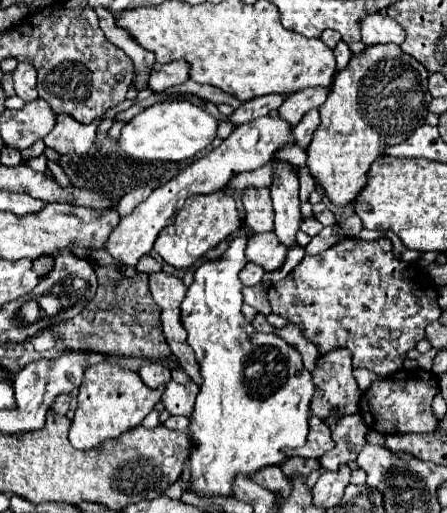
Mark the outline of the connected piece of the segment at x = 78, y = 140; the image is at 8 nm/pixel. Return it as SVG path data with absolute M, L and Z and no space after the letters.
M125 99L89 125L83 125L83 123L75 121L71 115L61 113L61 115L57 115L55 129L43 141L45 141L47 147L55 149L59 155L85 155L91 149L93 141L95 141L102 120L114 117L117 113L131 107L131 105L133 105L133 101Z

